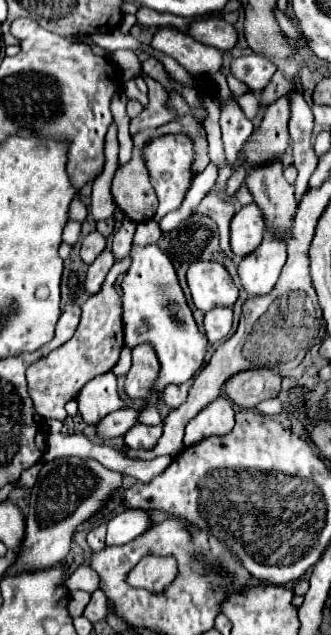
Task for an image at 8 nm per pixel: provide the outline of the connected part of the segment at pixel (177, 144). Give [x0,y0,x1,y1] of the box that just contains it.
[146,133,194,221]

